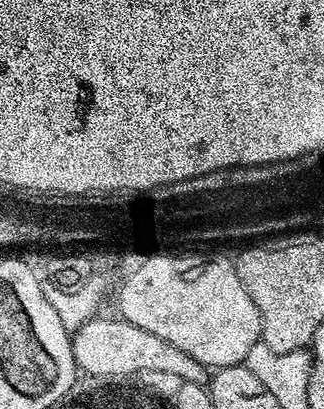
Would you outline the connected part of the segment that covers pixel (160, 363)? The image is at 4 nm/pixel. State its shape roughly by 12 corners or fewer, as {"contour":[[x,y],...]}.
{"contour":[[95,317],[70,340],[99,380],[155,371],[205,384],[184,349],[128,320]]}

